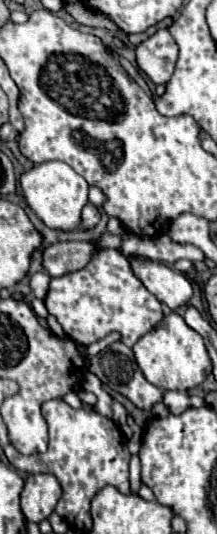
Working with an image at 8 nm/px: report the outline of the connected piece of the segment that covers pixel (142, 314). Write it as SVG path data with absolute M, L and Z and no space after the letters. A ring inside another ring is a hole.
M104 248L92 256L86 268L50 280L48 296L44 298L48 312L60 322L66 336L74 342L90 346L110 332L120 332L126 346L150 332L162 320L162 304L150 294L130 270L130 262L120 250Z

